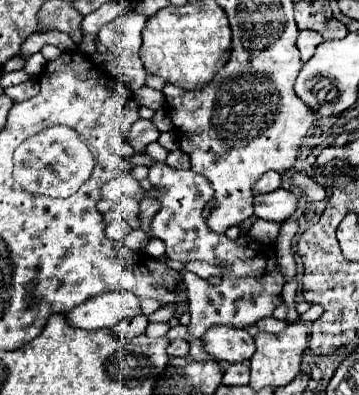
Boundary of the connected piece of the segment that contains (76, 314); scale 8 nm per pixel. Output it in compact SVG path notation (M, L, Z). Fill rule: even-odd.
M111 291L81 303L81 307L69 311L65 319L71 327L79 329L101 329L101 327L113 329L123 317L135 317L139 313L141 313L139 299L133 293Z

